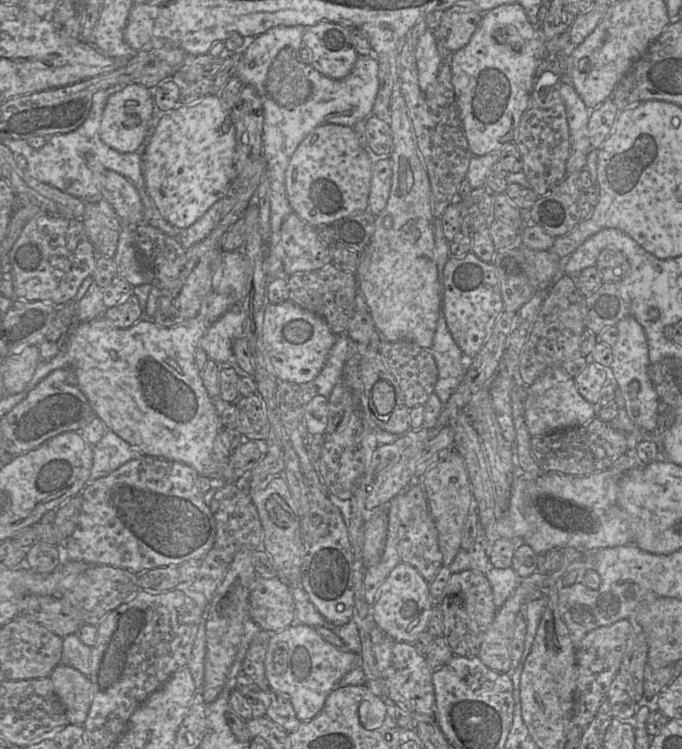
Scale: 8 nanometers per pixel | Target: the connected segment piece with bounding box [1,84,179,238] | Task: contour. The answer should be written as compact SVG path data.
M118 84L108 89L97 91L92 98L92 106L84 123L76 130L68 133L55 134L48 138L46 144L39 149L31 147L25 140L4 139L1 142L13 153L22 155L27 160L27 173L37 180L49 184L62 192L85 201L101 197L98 181L87 166L87 155L93 154L107 169L116 171L129 179L138 190L144 207L142 223L150 224L169 236L178 238L179 229L170 224L159 212L149 195L143 176L142 152L121 153L106 145L100 138L100 124L103 111L109 96L123 89L125 85Z

